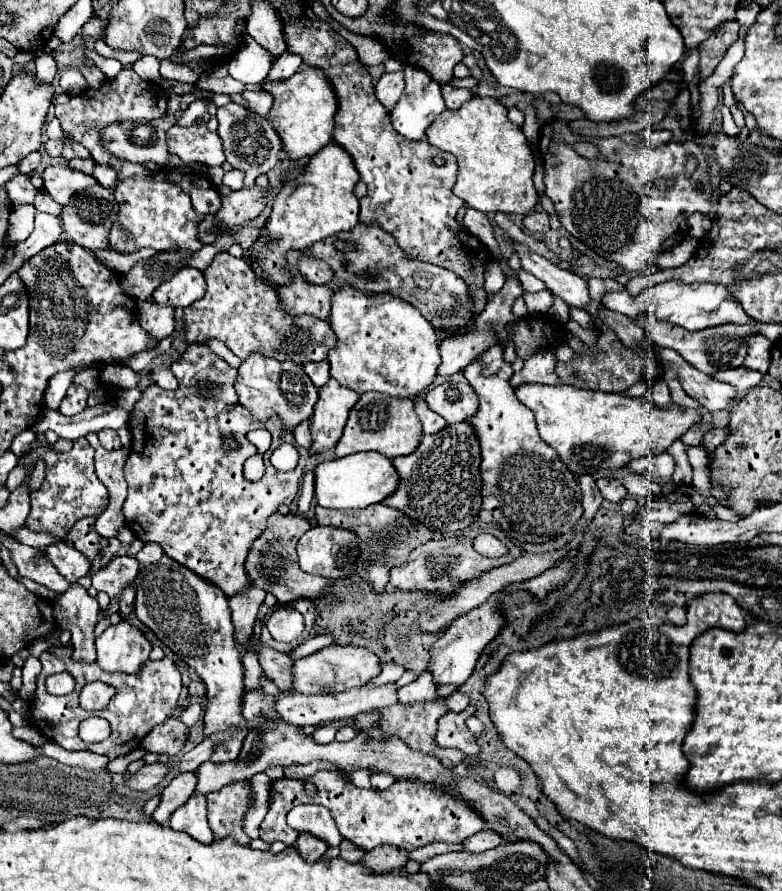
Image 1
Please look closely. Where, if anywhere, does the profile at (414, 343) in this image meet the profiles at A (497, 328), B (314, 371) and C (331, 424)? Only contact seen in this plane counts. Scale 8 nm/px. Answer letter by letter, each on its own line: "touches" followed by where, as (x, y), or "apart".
A: touches (440, 356)
B: touches (329, 368)
C: touches (345, 386)

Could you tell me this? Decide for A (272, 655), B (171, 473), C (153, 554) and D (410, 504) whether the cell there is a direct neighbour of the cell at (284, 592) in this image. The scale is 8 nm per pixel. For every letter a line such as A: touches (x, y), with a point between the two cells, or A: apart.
A: apart
B: touches (251, 545)
C: apart
D: apart

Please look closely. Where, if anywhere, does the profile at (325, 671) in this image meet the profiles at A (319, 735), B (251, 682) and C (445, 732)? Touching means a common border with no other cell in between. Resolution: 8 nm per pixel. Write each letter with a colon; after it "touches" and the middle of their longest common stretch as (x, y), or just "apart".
A: apart
B: apart
C: apart

